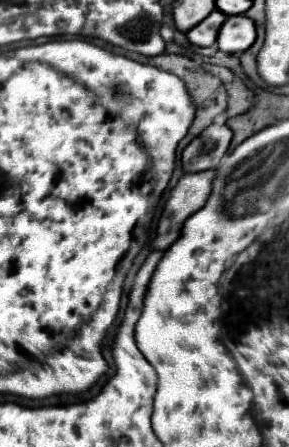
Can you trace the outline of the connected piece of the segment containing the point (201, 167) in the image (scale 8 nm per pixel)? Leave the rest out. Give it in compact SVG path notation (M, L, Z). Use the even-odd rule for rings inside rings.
M213 123L209 125L199 137L195 137L181 155L183 171L195 173L195 171L207 171L217 169L219 161L227 153L233 139L233 131L227 125Z

